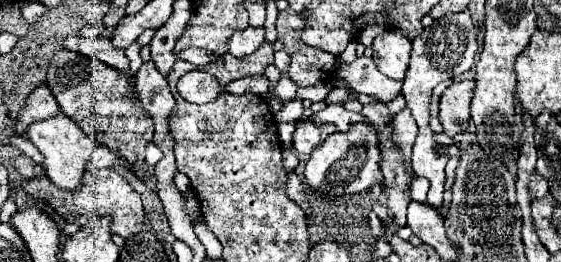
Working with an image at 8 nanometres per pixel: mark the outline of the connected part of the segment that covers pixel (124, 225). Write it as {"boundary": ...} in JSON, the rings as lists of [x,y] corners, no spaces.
{"boundary":[[[97,169],[97,171],[85,171],[81,187],[75,191],[65,191],[65,189],[57,189],[57,185],[53,185],[45,175],[35,177],[35,179],[27,179],[23,183],[23,191],[27,195],[31,195],[37,201],[45,201],[49,203],[67,223],[77,223],[83,225],[83,215],[85,213],[93,213],[93,215],[109,215],[111,217],[111,229],[117,235],[123,235],[125,239],[137,235],[143,229],[143,221],[145,221],[145,211],[141,205],[139,195],[131,189],[131,185],[113,169]]]}

